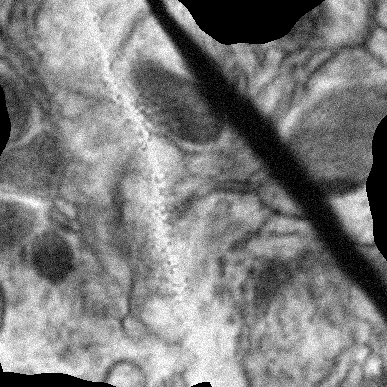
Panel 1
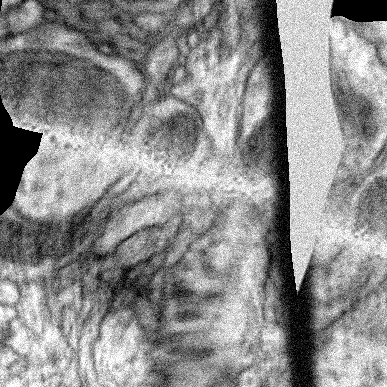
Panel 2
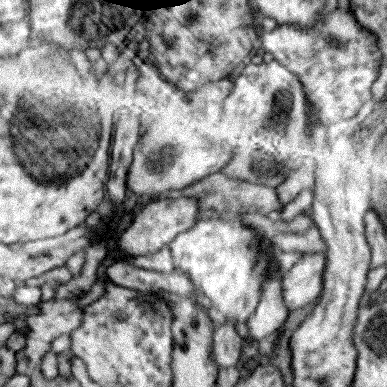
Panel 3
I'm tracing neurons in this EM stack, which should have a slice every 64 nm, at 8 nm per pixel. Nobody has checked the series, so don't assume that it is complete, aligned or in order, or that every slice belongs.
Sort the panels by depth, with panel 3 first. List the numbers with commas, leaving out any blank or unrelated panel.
3, 1, 2

